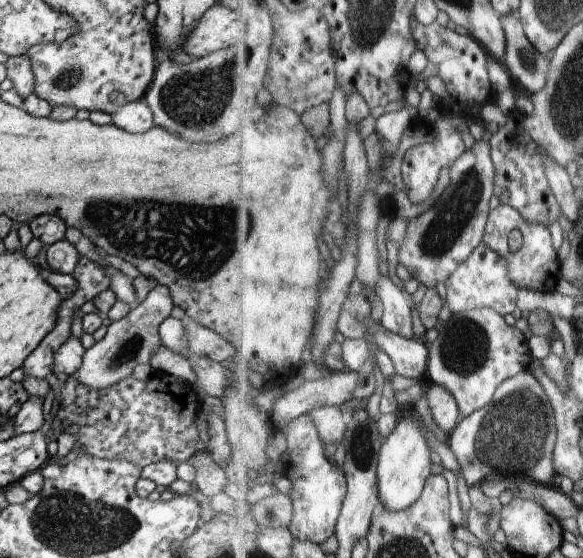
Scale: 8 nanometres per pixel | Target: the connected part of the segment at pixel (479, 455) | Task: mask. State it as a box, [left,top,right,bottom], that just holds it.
[449,370,560,487]

